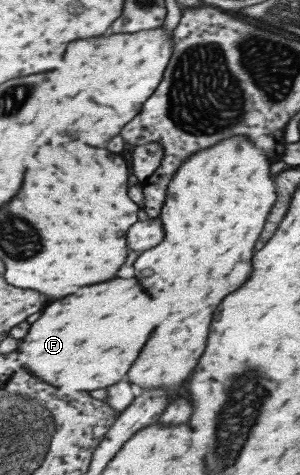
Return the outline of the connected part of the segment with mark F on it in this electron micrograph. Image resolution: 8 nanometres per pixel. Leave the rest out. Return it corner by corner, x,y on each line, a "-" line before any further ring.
110,279
106,283
82,287
76,295
66,295
40,313
30,325
18,351
26,371
54,385
70,385
74,391
104,389
122,381
148,335
152,321
148,315
152,299
138,287
136,279

